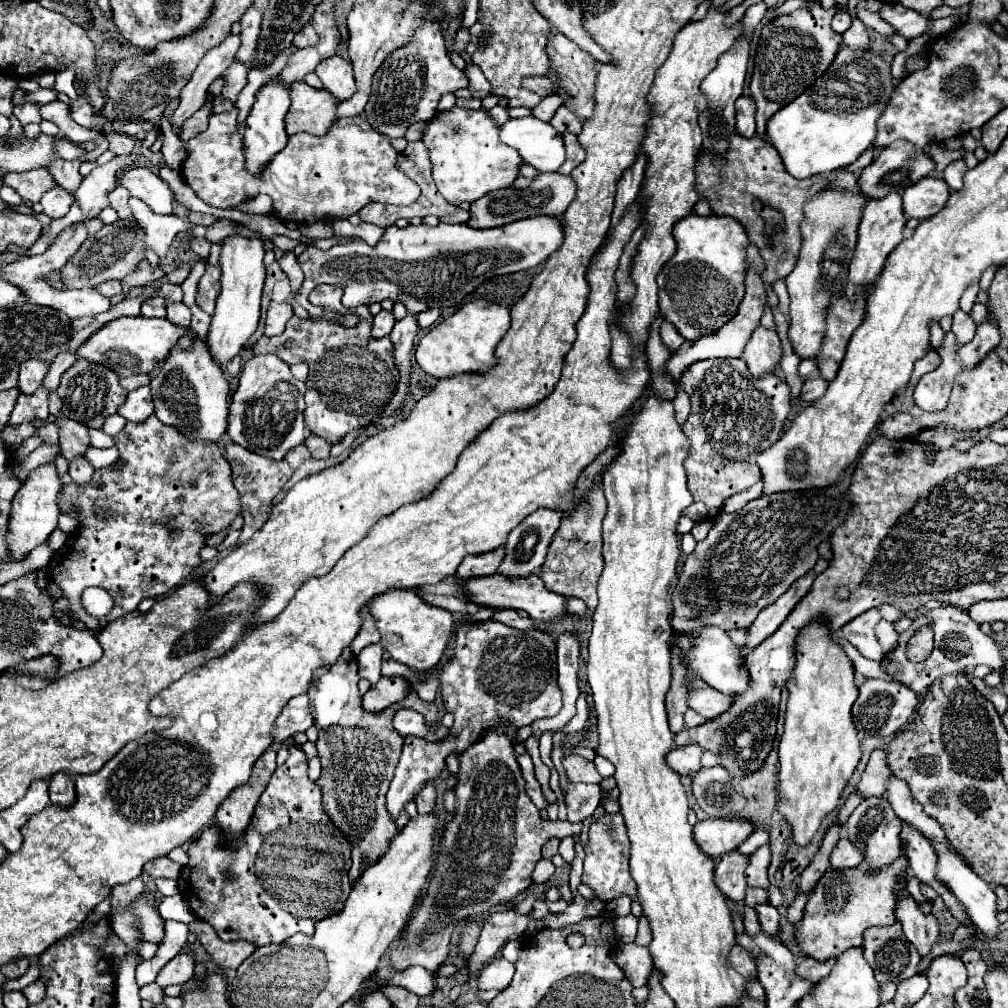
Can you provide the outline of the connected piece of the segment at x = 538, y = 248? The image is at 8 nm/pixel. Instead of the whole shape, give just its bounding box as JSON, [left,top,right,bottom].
[297,217,563,315]

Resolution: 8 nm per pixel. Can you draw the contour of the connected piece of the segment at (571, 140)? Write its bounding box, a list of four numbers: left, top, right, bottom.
[557,133,585,175]

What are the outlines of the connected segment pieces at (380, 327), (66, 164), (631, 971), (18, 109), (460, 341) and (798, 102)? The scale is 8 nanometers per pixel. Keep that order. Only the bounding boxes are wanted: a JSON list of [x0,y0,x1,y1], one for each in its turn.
[[371,311,395,339],[51,159,83,193],[611,943,653,987],[15,103,41,125],[415,299,509,379],[767,45,893,179]]

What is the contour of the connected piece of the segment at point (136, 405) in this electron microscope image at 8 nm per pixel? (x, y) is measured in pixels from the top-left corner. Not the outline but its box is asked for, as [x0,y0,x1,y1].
[117,387,153,423]

